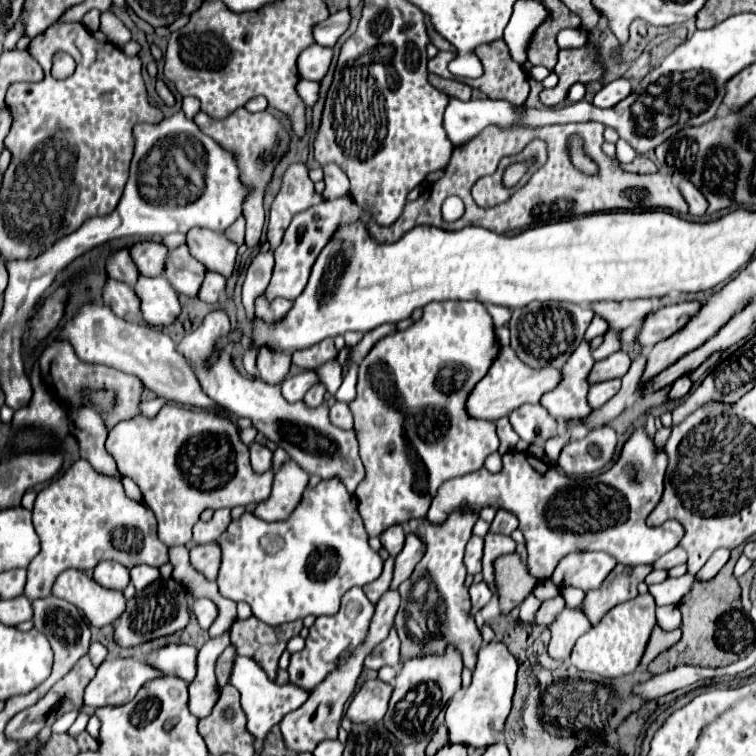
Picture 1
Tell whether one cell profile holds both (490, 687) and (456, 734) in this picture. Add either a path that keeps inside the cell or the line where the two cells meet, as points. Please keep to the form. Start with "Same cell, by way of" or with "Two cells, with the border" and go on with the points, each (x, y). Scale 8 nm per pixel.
Same cell, by way of (479, 713)

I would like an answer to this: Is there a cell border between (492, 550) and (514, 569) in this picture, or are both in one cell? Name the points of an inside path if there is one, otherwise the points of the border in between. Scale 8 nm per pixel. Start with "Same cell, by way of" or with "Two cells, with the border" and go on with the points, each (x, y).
Two cells, with the border (497, 596), (495, 568), (493, 567), (493, 565), (500, 556), (505, 556), (506, 554), (513, 554), (515, 551)

